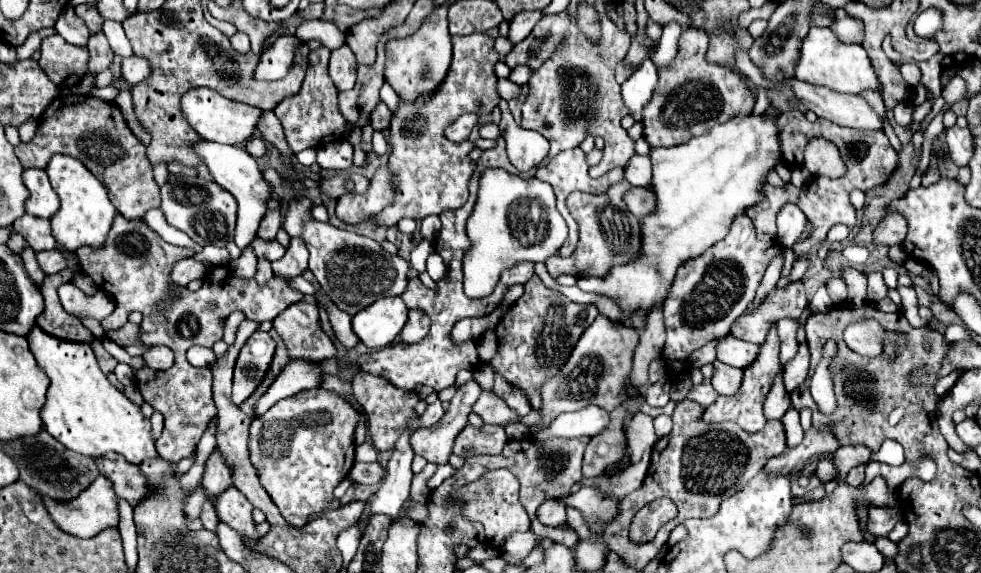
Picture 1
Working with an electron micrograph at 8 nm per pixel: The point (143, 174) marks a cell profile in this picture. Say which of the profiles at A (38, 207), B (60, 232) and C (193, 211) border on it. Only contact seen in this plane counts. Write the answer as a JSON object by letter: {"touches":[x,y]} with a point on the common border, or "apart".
{"A":{"touches":[35,168]},"B":{"touches":[89,172]},"C":{"touches":[159,196]}}

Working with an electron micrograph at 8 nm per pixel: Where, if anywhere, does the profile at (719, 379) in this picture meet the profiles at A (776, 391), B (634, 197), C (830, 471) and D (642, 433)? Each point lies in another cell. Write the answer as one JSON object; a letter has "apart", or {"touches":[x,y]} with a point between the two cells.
{"A":"apart","B":"apart","C":"apart","D":"apart"}

